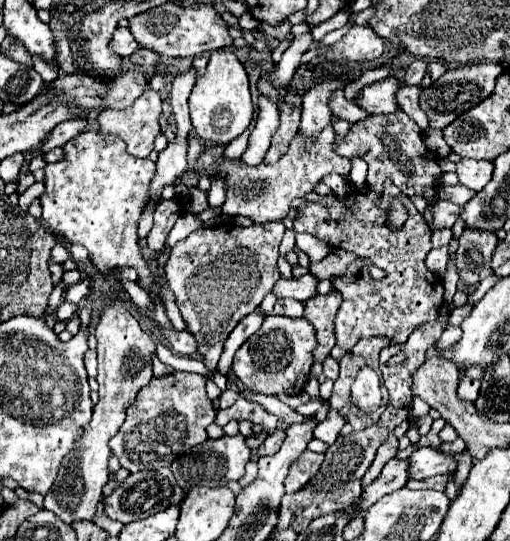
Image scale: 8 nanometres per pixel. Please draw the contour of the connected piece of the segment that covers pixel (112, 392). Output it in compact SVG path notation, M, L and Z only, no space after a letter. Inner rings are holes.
M106 297L106 299L110 303L102 309L98 325L96 325L96 333L94 333L96 341L98 341L98 375L96 375L96 381L100 385L100 389L98 389L100 401L94 405L92 419L86 425L86 431L82 431L82 439L78 439L78 443L74 443L74 451L70 455L66 455L66 459L62 459L62 469L56 475L52 491L48 491L48 495L44 497L44 509L58 515L64 523L74 523L78 519L94 521L96 505L102 499L102 485L108 481L108 455L112 453L110 447L108 447L108 441L118 433L118 427L124 423L126 409L134 401L136 393L142 387L146 387L152 379L152 359L154 359L154 353L156 353L156 343L150 339L148 333L142 331L142 327L138 325L138 319L118 299L114 299L114 301L110 297Z

